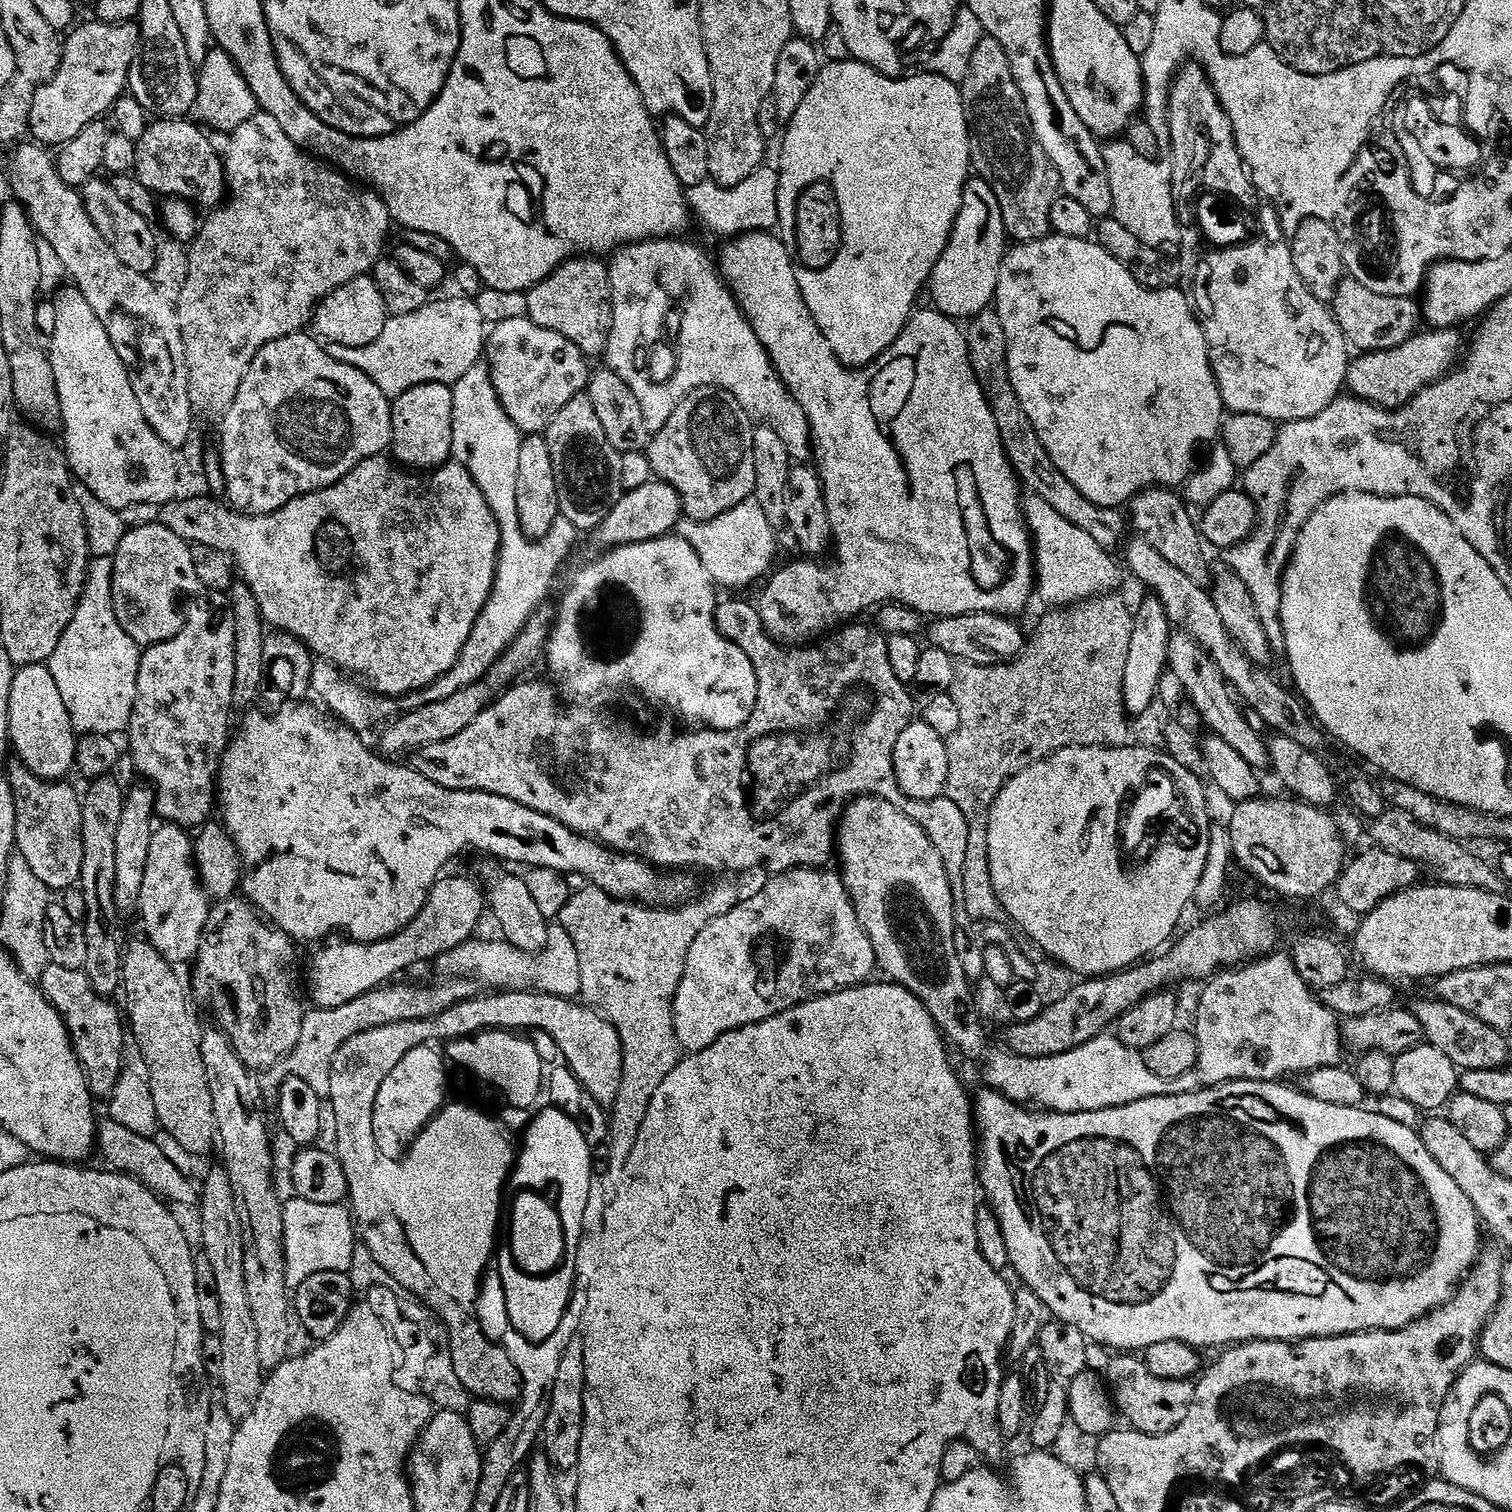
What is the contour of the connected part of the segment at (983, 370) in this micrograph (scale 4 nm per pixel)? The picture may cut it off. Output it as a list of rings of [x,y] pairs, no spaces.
[[[985,310],[971,317],[966,324],[966,335],[972,369],[998,422],[998,434],[1002,438],[1002,446],[1021,485],[1031,495],[1042,498],[1042,502],[1050,502],[1050,506],[1054,506],[1054,510],[1058,510],[1058,514],[1062,514],[1066,522],[1078,526],[1078,530],[1086,530],[1086,534],[1090,534],[1090,538],[1094,538],[1098,546],[1109,550],[1115,550],[1116,547],[1119,549],[1125,539],[1124,528],[1126,532],[1126,520],[1121,509],[1103,508],[1090,502],[1082,494],[1078,494],[1078,490],[1074,490],[1074,486],[1070,486],[1070,482],[1066,482],[1064,475],[1052,465],[1030,418],[1026,418],[1010,382],[1008,343],[996,311]]]

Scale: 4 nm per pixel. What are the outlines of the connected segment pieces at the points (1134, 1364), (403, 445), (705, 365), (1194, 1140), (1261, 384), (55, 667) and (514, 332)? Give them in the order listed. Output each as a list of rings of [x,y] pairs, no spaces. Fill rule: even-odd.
[[[1116,1354],[1108,1364],[1107,1383],[1119,1415],[1125,1416],[1137,1432],[1161,1436],[1174,1430],[1186,1418],[1196,1393],[1192,1380],[1163,1380],[1154,1374],[1136,1354]]]
[[[423,384],[395,397],[392,404],[390,452],[393,452],[391,455],[397,465],[407,466],[412,470],[435,470],[449,463],[453,455],[452,393],[453,389],[447,384]]]
[[[680,238],[637,241],[624,245],[609,259],[608,277],[604,284],[606,294],[612,298],[612,327],[604,356],[609,369],[631,390],[647,431],[659,431],[681,401],[700,388],[722,389],[742,408],[750,404],[766,405],[764,384],[771,360],[717,265],[704,251],[690,242],[683,243]]]
[[[1235,1080],[1229,1084],[1204,1086],[1195,1092],[1187,1092],[1181,1096],[1151,1096],[1138,1102],[1130,1102],[1126,1106],[1107,1108],[1097,1112],[1050,1112],[1047,1110],[1029,1110],[1014,1100],[1007,1100],[1001,1092],[983,1090],[975,1093],[972,1105],[972,1119],[978,1141],[978,1184],[988,1195],[992,1203],[992,1212],[1000,1223],[1000,1236],[1004,1239],[1004,1248],[1008,1251],[1008,1260],[1012,1268],[1021,1276],[1023,1287],[1028,1288],[1049,1307],[1053,1317],[1061,1324],[1074,1326],[1093,1345],[1105,1344],[1112,1350],[1143,1350],[1158,1342],[1177,1340],[1183,1344],[1191,1344],[1197,1350],[1221,1346],[1246,1344],[1250,1340],[1286,1340],[1299,1342],[1314,1340],[1317,1336],[1349,1336],[1351,1332],[1394,1332],[1405,1328],[1415,1320],[1423,1320],[1428,1313],[1441,1308],[1456,1295],[1462,1281],[1471,1273],[1472,1267],[1482,1255],[1480,1248],[1480,1232],[1482,1225],[1480,1216],[1474,1210],[1470,1198],[1462,1194],[1462,1189],[1454,1183],[1454,1178],[1434,1162],[1430,1150],[1420,1138],[1416,1128],[1407,1128],[1399,1122],[1384,1118],[1382,1114],[1367,1107],[1347,1108],[1346,1106],[1330,1106],[1330,1102],[1318,1102],[1318,1098],[1308,1095],[1307,1091],[1287,1088],[1287,1083],[1270,1080]]]
[[[1264,239],[1256,248],[1212,256],[1212,273],[1203,281],[1208,299],[1208,320],[1203,321],[1208,339],[1212,373],[1224,399],[1225,409],[1235,414],[1258,414],[1267,420],[1287,422],[1322,414],[1345,391],[1348,382],[1350,345],[1332,309],[1302,282],[1287,243],[1272,244]]]
[[[100,612],[86,613],[84,624],[88,629],[77,638],[76,644],[67,648],[67,643],[59,643],[50,657],[52,677],[54,682],[58,682],[72,727],[80,734],[89,732],[111,737],[115,732],[123,733],[135,706],[136,676],[139,674],[142,648],[125,632],[116,630],[112,636],[114,624],[111,619],[108,620],[104,620]]]
[[[526,316],[508,318],[498,323],[493,331],[491,329],[485,341],[484,358],[502,411],[517,430],[526,436],[545,431],[562,407],[587,389],[592,376],[591,369],[588,370],[589,361],[580,348],[561,335],[539,327]]]

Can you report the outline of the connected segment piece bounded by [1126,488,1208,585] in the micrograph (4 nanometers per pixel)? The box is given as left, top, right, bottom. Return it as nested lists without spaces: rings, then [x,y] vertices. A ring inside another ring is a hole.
[[[1147,488],[1145,492],[1139,492],[1127,505],[1126,512],[1130,517],[1130,528],[1137,537],[1145,541],[1158,552],[1170,566],[1178,566],[1186,578],[1194,583],[1203,585],[1208,576],[1208,564],[1204,561],[1202,537],[1198,531],[1197,521],[1190,513],[1190,508],[1181,497],[1170,488]]]

